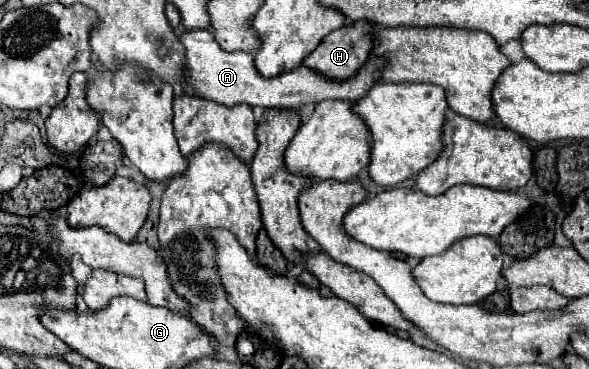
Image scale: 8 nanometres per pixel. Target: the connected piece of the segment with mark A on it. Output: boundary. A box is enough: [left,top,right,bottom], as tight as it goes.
[180,30,386,108]

